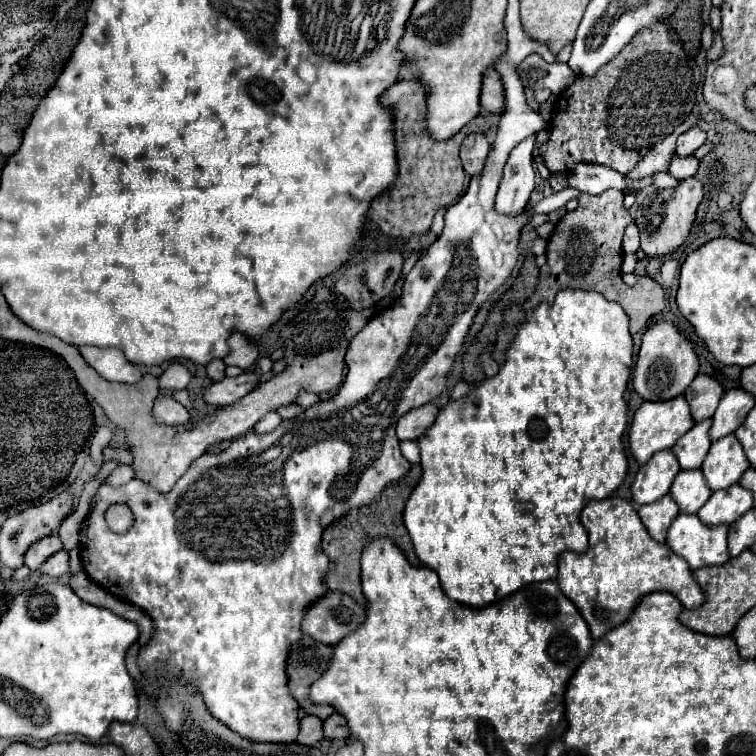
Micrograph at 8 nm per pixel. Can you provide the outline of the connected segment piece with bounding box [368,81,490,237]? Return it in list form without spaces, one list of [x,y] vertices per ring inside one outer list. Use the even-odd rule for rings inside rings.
[[[398,81],[392,87],[388,87],[382,95],[380,95],[380,105],[390,109],[394,113],[394,141],[396,141],[396,159],[398,159],[398,179],[396,183],[386,189],[382,195],[378,195],[368,209],[368,217],[388,235],[392,237],[410,237],[416,233],[426,233],[432,225],[432,217],[440,207],[448,207],[454,205],[462,195],[464,195],[464,169],[458,157],[458,149],[460,143],[464,141],[466,135],[470,133],[486,133],[486,129],[490,127],[488,121],[480,115],[470,123],[470,129],[460,129],[452,139],[446,141],[432,141],[428,137],[428,133],[422,133],[422,119],[424,119],[424,103],[426,103],[426,93],[422,85],[416,85],[416,81]],[[394,193],[400,193],[400,199],[394,199]]]

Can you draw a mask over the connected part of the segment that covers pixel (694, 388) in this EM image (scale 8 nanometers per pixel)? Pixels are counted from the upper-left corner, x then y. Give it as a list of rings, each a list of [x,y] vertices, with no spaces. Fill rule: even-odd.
[[[698,375],[692,385],[684,391],[684,397],[690,405],[690,413],[694,423],[700,423],[704,419],[710,419],[718,407],[718,401],[722,397],[722,387],[716,379],[708,375]]]

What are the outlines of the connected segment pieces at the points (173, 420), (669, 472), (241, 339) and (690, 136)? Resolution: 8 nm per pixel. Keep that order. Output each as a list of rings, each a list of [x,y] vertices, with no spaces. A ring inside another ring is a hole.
[[[156,399],[154,401],[154,417],[162,425],[182,425],[190,421],[190,413],[184,405],[176,403],[174,399]]]
[[[666,449],[666,451],[656,453],[652,461],[642,465],[636,473],[636,479],[632,483],[634,503],[648,505],[662,499],[668,493],[678,471],[680,471],[680,465],[672,451]]]
[[[234,333],[228,339],[230,355],[226,357],[226,365],[236,365],[240,369],[254,367],[254,361],[258,359],[258,343],[242,333]]]
[[[698,127],[688,129],[686,133],[682,133],[676,141],[676,155],[678,157],[690,157],[698,147],[702,147],[706,141],[706,133]]]

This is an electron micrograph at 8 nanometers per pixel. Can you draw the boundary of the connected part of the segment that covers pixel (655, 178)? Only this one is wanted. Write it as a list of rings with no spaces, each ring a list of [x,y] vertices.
[[[656,173],[656,175],[652,175],[652,185],[658,189],[660,187],[674,187],[674,185],[678,185],[678,181],[668,173]]]

